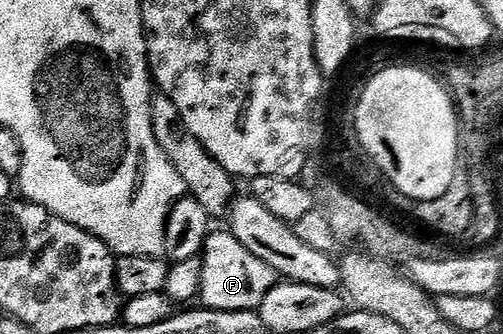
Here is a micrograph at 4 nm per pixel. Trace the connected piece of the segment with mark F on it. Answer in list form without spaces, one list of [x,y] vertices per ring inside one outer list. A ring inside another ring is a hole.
[[[229,230],[212,231],[204,243],[201,253],[203,270],[201,272],[201,290],[198,299],[204,309],[213,312],[250,312],[258,309],[259,303],[273,290],[277,283],[277,273],[273,266],[261,262],[257,254],[249,254],[241,242]]]

